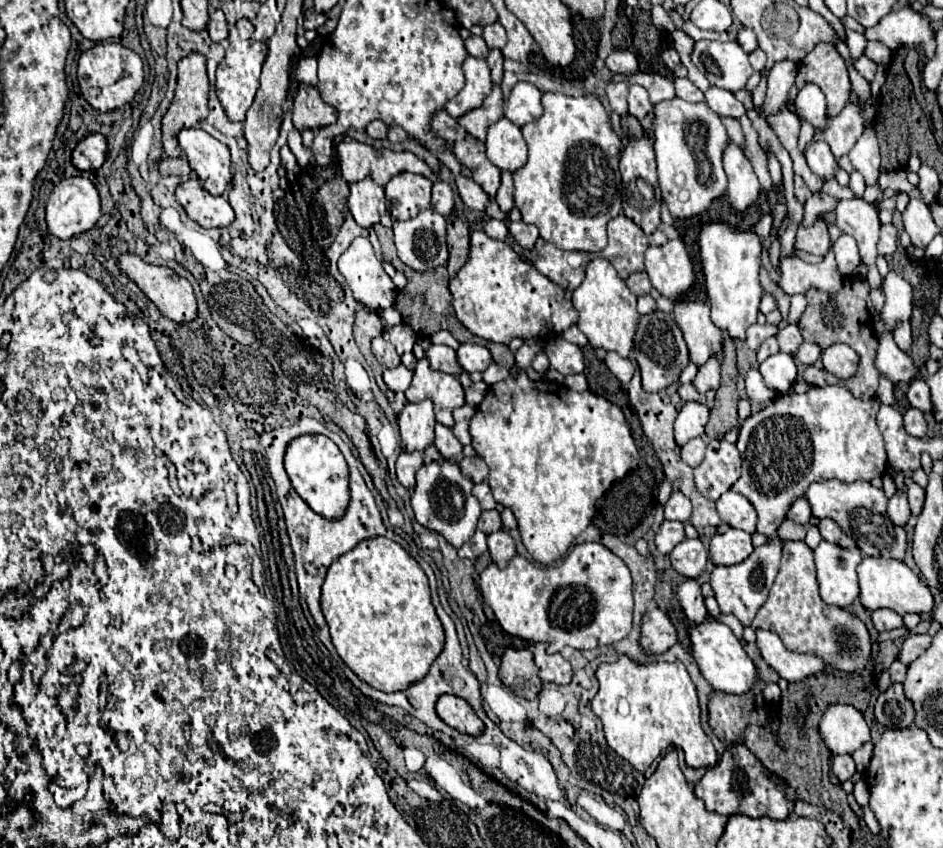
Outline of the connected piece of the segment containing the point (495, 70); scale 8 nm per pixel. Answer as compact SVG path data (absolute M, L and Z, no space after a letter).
M491 50L487 56L487 64L491 70L493 84L501 84L501 80L503 80L503 54L501 54L501 50Z

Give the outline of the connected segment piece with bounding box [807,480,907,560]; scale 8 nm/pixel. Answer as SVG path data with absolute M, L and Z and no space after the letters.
M839 480L815 482L807 490L807 500L811 504L815 518L833 518L841 530L851 536L857 546L867 556L887 556L903 560L907 552L907 532L901 526L893 526L887 516L887 496L881 488L875 488L871 482L853 482L843 484Z

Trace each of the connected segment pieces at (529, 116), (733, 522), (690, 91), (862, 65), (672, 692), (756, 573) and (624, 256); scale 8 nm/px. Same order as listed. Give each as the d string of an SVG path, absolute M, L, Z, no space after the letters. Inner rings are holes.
M519 82L507 100L505 118L521 128L521 126L537 120L541 116L541 112L543 112L541 90L535 88L531 82Z
M725 492L719 500L717 500L717 512L721 516L723 522L727 522L733 528L745 530L749 534L755 532L755 524L757 524L757 514L755 508L749 504L749 500L737 492Z
M675 78L675 90L677 96L687 102L699 102L703 98L703 92L689 78Z
M861 56L861 58L855 62L855 68L857 68L857 72L859 72L867 82L873 82L875 68L877 68L877 64L875 64L873 60L869 60L867 56Z
M623 654L615 662L601 664L595 676L599 680L599 692L591 708L603 722L607 744L635 770L645 772L669 746L683 748L685 762L691 768L711 768L717 764L713 742L701 726L695 684L681 660L637 664Z
M773 536L767 544L755 548L753 554L747 560L743 560L741 564L715 566L715 570L711 572L711 586L715 590L715 598L717 598L723 614L735 614L743 626L749 626L753 622L757 610L767 600L769 588L773 586L775 576L779 572L781 550L783 550L783 540L779 536Z
M623 213L607 224L608 243L601 256L611 262L623 280L633 272L643 270L643 252L649 246L661 246L668 239L661 231L647 236L637 224L633 224Z

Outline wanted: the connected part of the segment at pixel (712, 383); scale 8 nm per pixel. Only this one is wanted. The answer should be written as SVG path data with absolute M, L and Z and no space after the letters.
M715 356L715 366L701 366L699 368L693 384L699 392L707 392L707 390L719 386L719 360L717 360L717 356Z

